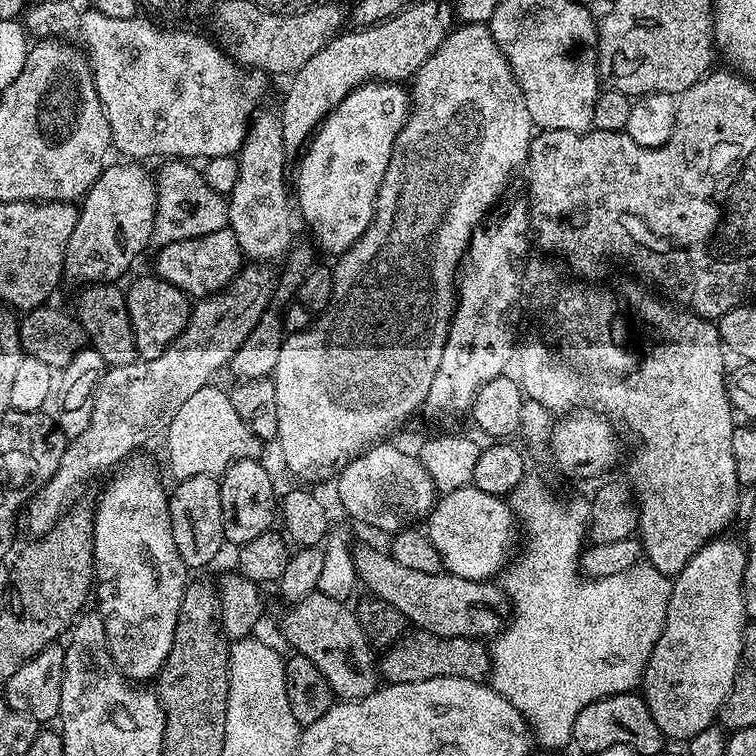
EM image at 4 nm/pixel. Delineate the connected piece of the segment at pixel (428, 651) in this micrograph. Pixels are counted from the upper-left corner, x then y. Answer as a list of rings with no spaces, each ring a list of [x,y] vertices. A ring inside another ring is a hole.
[[[412,630],[381,656],[384,657],[379,657],[378,668],[389,684],[409,684],[430,678],[466,678],[484,682],[489,679],[492,670],[489,645],[483,639],[470,636],[446,637]]]

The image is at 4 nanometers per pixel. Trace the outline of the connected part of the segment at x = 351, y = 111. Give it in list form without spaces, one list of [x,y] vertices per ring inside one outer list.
[[[369,82],[356,88],[325,116],[324,123],[316,129],[299,157],[296,184],[294,180],[294,204],[299,219],[300,216],[304,219],[309,234],[313,236],[315,247],[321,253],[329,252],[332,258],[339,258],[354,241],[362,238],[376,213],[376,195],[390,162],[392,143],[398,138],[410,111],[409,93],[400,88],[403,87],[396,82]]]

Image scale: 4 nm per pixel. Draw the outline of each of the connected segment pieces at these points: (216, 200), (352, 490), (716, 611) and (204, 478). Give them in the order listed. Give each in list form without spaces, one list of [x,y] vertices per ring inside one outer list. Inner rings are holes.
[[[164,162],[160,173],[155,173],[156,217],[152,227],[151,243],[163,246],[170,242],[214,234],[228,227],[228,201],[221,193],[210,190],[204,182],[201,169],[191,168],[188,162]]]
[[[388,442],[371,445],[339,469],[336,492],[350,517],[376,530],[394,534],[427,517],[438,498],[438,489],[413,453],[384,443]]]
[[[717,538],[709,540],[708,543],[703,544],[703,546],[700,547],[700,549],[698,549],[686,562],[684,569],[676,573],[672,580],[672,593],[670,594],[670,602],[668,603],[668,609],[666,610],[666,622],[662,626],[662,634],[658,638],[658,642],[650,654],[648,665],[644,668],[644,675],[642,677],[642,695],[644,701],[650,710],[650,714],[654,718],[654,722],[658,722],[658,730],[662,730],[669,741],[683,740],[683,742],[688,742],[700,731],[706,730],[708,727],[717,723],[720,707],[724,704],[726,694],[730,694],[730,686],[734,682],[734,674],[738,670],[740,651],[742,650],[742,638],[744,637],[744,625],[746,623],[743,586],[748,553],[745,545],[741,543],[739,539],[736,539],[737,541],[724,539],[725,538]]]
[[[198,474],[194,478],[186,478],[179,481],[175,485],[176,489],[171,489],[168,497],[168,509],[170,510],[170,526],[172,527],[172,533],[174,534],[174,546],[178,546],[178,554],[182,558],[184,567],[189,570],[195,570],[195,568],[204,568],[216,555],[220,552],[220,547],[225,547],[226,541],[224,539],[224,531],[222,530],[222,498],[220,497],[220,482],[215,476],[207,476],[206,474]]]

